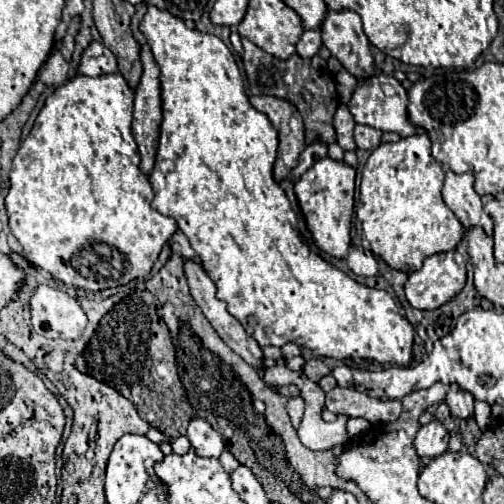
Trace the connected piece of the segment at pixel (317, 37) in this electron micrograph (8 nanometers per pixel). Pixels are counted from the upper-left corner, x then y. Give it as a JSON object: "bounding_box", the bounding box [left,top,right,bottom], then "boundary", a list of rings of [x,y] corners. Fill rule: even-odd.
{"bounding_box":[297,30,321,58],"boundary":[[[305,30],[301,40],[297,42],[297,54],[301,58],[313,58],[321,48],[321,32],[319,30]]]}

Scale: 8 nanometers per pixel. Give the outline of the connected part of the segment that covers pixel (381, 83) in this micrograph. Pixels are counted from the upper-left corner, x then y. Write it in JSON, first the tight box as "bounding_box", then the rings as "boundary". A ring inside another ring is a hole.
{"bounding_box":[349,74,425,138],"boundary":[[[379,74],[379,76],[373,76],[373,78],[359,82],[359,86],[353,92],[353,98],[349,102],[349,112],[357,124],[367,124],[367,126],[377,128],[381,132],[397,132],[399,136],[405,138],[405,136],[411,136],[413,132],[425,132],[423,128],[413,126],[409,122],[407,104],[409,104],[409,98],[407,98],[405,88],[393,76]]]}

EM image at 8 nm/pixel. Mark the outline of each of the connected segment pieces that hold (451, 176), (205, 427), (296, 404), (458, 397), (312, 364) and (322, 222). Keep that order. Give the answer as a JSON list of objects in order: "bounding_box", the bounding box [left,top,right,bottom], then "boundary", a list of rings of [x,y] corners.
[{"bounding_box":[443,172,491,236],"boundary":[[[447,172],[443,186],[443,200],[453,210],[465,230],[477,226],[491,236],[491,222],[483,222],[483,204],[477,192],[473,192],[473,176]]]},{"bounding_box":[187,416,225,458],"boundary":[[[193,416],[189,420],[187,438],[189,438],[191,446],[197,452],[201,452],[201,456],[213,456],[213,458],[217,458],[225,450],[221,434],[205,418],[199,418],[199,416]]]},{"bounding_box":[287,396,305,430],"boundary":[[[301,396],[291,398],[289,404],[287,404],[287,412],[289,412],[291,422],[296,430],[299,428],[299,424],[301,423],[299,420],[301,420],[301,416],[303,416],[303,408],[305,408],[305,404],[303,404],[303,398],[301,398]]]},{"bounding_box":[445,384,473,418],"boundary":[[[451,384],[445,400],[451,408],[451,416],[455,416],[455,418],[473,416],[473,396],[467,390],[463,390],[459,384]]]},{"bounding_box":[303,360,327,382],"boundary":[[[309,360],[309,362],[303,366],[303,372],[305,372],[305,376],[307,376],[311,382],[317,382],[321,376],[327,374],[327,366],[325,366],[321,360]]]},{"bounding_box":[295,158,355,258],"boundary":[[[329,158],[317,160],[317,164],[313,164],[313,168],[307,170],[295,184],[295,196],[313,242],[321,252],[333,258],[347,258],[349,254],[353,192],[355,192],[355,170],[345,162],[335,162]]]}]

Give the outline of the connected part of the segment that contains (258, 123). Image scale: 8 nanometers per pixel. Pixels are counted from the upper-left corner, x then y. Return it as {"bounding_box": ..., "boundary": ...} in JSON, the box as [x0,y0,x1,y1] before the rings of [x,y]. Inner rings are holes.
{"bounding_box":[139,4,415,366],"boundary":[[[153,4],[147,6],[139,30],[161,70],[163,120],[159,126],[155,168],[149,176],[155,190],[153,208],[171,216],[189,238],[191,248],[201,258],[203,270],[217,286],[217,298],[227,304],[227,310],[261,348],[295,342],[309,348],[317,358],[353,358],[353,362],[365,360],[409,366],[413,360],[415,330],[407,318],[399,314],[395,300],[385,290],[355,282],[319,254],[311,252],[303,240],[297,214],[291,210],[283,188],[273,180],[273,162],[279,144],[277,130],[265,114],[249,104],[231,50],[215,34],[191,30],[181,18]],[[267,326],[273,328],[273,334],[263,334]]]}

